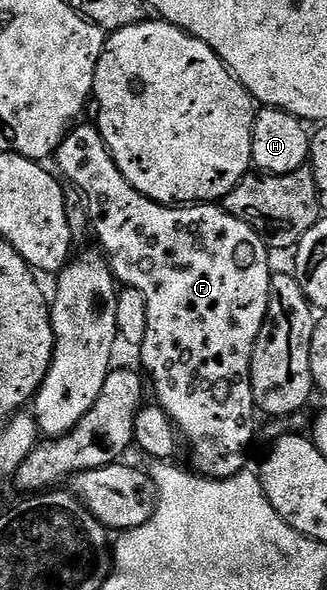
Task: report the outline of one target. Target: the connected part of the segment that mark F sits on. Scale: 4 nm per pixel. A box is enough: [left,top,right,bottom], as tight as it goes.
[53,124,273,481]

